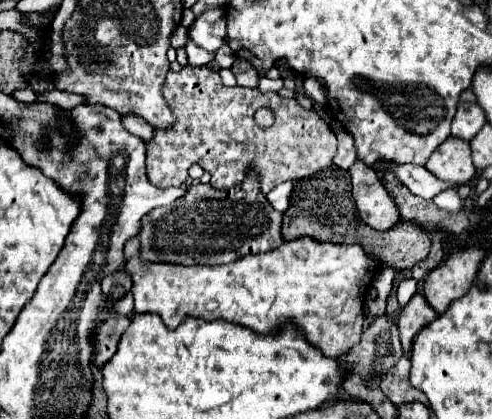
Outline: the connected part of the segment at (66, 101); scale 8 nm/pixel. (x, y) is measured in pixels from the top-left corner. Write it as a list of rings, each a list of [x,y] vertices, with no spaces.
[[[61,90],[45,92],[45,94],[37,96],[37,100],[59,104],[59,106],[61,106],[61,108],[65,108],[65,110],[71,110],[71,108],[75,108],[75,106],[83,104],[83,98],[81,98],[81,96],[77,96],[77,94],[67,94],[67,92],[61,92]]]

